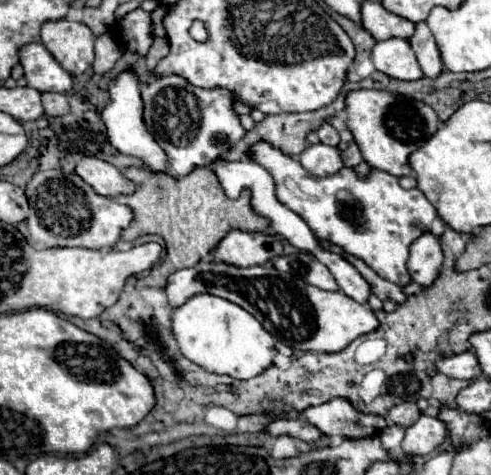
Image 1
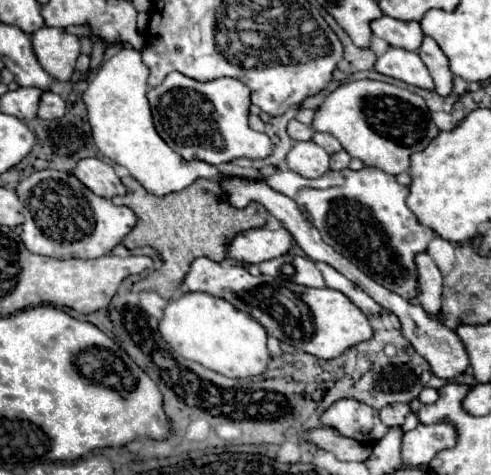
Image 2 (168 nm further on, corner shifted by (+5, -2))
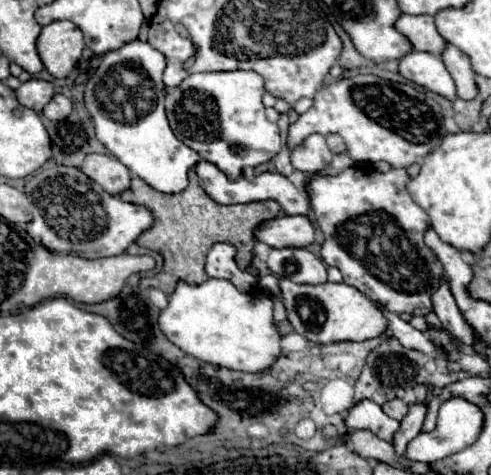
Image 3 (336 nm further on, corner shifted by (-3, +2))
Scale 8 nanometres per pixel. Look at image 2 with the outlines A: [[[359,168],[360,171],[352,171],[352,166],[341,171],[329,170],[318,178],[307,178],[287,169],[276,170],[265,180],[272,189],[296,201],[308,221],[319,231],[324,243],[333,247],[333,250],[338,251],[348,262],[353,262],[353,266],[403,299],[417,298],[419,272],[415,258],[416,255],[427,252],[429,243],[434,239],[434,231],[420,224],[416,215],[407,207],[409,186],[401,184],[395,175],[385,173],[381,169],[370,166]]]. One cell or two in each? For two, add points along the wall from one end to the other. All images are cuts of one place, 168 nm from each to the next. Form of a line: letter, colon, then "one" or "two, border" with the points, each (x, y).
A: one

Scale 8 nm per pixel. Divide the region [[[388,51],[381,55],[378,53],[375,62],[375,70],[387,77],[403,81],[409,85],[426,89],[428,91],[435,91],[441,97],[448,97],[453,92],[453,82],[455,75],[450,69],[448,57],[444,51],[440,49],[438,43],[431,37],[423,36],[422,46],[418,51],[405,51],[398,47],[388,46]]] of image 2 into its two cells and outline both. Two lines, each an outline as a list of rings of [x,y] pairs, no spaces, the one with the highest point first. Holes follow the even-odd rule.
[[[423,36],[422,46],[418,48],[417,53],[430,71],[435,83],[435,92],[441,97],[451,95],[455,75],[450,69],[448,57],[438,43],[431,37]]]
[[[388,46],[388,51],[378,53],[375,70],[387,77],[403,81],[409,85],[435,91],[435,83],[430,71],[415,51],[405,51],[398,47]]]

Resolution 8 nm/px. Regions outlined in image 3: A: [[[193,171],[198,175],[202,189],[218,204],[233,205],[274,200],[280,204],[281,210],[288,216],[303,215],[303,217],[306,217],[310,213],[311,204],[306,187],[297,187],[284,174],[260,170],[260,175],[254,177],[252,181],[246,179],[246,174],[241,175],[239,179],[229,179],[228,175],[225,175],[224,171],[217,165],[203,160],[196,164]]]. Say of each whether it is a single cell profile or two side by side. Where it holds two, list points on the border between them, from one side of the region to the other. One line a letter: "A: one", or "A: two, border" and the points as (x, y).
A: one

